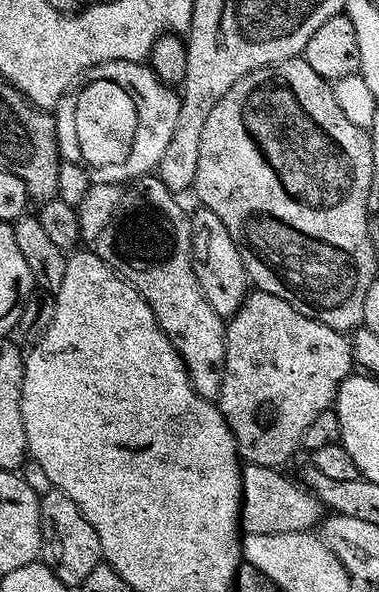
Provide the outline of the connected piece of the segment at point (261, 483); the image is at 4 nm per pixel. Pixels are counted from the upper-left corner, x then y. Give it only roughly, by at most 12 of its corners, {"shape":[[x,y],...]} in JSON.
{"shape":[[245,464],[242,533],[316,529],[323,505],[284,471]]}

